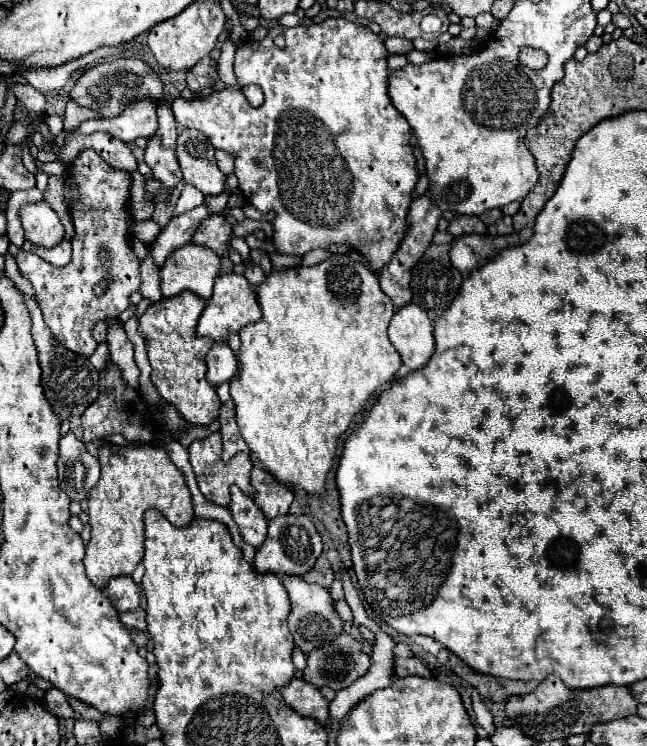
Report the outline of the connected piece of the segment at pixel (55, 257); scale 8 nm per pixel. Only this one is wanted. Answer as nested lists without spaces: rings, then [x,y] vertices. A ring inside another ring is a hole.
[[[65,239],[61,245],[57,245],[57,247],[53,247],[53,249],[43,249],[43,247],[33,245],[31,241],[25,241],[25,243],[23,243],[23,251],[33,251],[33,253],[37,253],[41,259],[49,261],[51,265],[63,267],[63,265],[67,265],[69,259],[71,259],[71,241]]]

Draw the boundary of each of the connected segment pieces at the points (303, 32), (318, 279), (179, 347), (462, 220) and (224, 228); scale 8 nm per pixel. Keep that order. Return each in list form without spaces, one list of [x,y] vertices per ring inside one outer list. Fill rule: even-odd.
[[[329,17],[319,25],[309,25],[309,27],[291,27],[291,29],[283,29],[281,25],[275,25],[273,29],[269,29],[267,37],[261,41],[255,39],[247,39],[237,47],[237,55],[235,55],[235,77],[237,77],[237,89],[235,87],[225,87],[223,91],[213,91],[209,97],[193,97],[193,99],[185,99],[185,97],[177,97],[171,107],[175,113],[175,119],[181,127],[189,127],[189,129],[197,129],[203,135],[207,135],[207,139],[211,141],[211,145],[215,149],[223,149],[225,153],[233,155],[235,159],[235,175],[239,179],[239,189],[245,195],[245,199],[261,213],[275,213],[273,219],[273,229],[275,229],[275,247],[277,251],[285,253],[285,255],[305,255],[311,249],[317,247],[327,247],[333,243],[347,243],[353,249],[357,249],[361,255],[365,255],[371,263],[373,271],[379,271],[383,265],[389,263],[389,259],[393,257],[393,253],[399,247],[399,241],[403,239],[405,233],[405,215],[407,209],[411,205],[411,193],[415,189],[417,183],[417,169],[415,169],[415,157],[413,157],[413,149],[409,145],[411,139],[411,127],[409,123],[403,119],[403,115],[391,105],[391,99],[387,95],[387,77],[389,77],[389,69],[387,69],[387,49],[383,45],[383,41],[379,39],[379,35],[375,35],[371,29],[361,27],[357,23],[351,23],[343,17]],[[277,35],[285,35],[287,45],[283,49],[279,49],[273,39]],[[245,85],[259,85],[265,93],[265,103],[259,109],[253,109],[249,105],[249,101],[243,95],[243,87]]]
[[[329,255],[313,267],[271,271],[255,293],[263,317],[239,331],[239,373],[231,379],[237,425],[249,449],[275,479],[285,485],[299,485],[309,495],[323,495],[339,435],[375,389],[401,367],[397,349],[387,337],[387,325],[395,311],[393,303],[381,291],[377,275],[347,255]]]
[[[191,291],[177,293],[169,299],[159,299],[149,305],[139,317],[139,335],[145,339],[147,355],[151,363],[151,381],[159,395],[171,403],[189,423],[209,425],[219,417],[219,397],[215,387],[205,377],[205,355],[213,345],[213,339],[199,337],[195,327],[205,309],[205,299]]]
[[[457,215],[457,217],[449,223],[447,231],[449,231],[453,237],[465,235],[465,233],[485,233],[485,231],[487,231],[487,225],[485,225],[479,217],[465,217],[465,215],[461,217],[461,215]]]
[[[209,215],[205,221],[199,223],[191,241],[195,245],[205,245],[213,249],[217,255],[223,255],[229,247],[229,239],[231,239],[229,221],[223,215]]]

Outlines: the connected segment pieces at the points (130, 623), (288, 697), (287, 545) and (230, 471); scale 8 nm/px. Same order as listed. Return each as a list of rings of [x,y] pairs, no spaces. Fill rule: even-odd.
[[[143,609],[129,611],[129,613],[119,613],[119,617],[121,617],[121,621],[125,623],[125,627],[145,631],[145,611],[143,611]]]
[[[293,679],[287,687],[281,687],[281,695],[285,697],[285,703],[293,707],[295,713],[303,717],[313,717],[321,725],[327,723],[329,719],[329,703],[317,691],[315,687],[309,687],[303,679]]]
[[[283,515],[269,521],[269,535],[255,553],[255,569],[259,573],[275,575],[303,575],[321,555],[323,543],[313,521],[307,515]]]
[[[211,433],[209,437],[205,437],[205,439],[197,439],[197,441],[193,441],[191,443],[191,447],[189,447],[189,459],[191,459],[191,465],[193,465],[193,471],[195,471],[195,475],[197,475],[197,483],[199,483],[199,489],[201,489],[201,493],[205,495],[205,499],[207,501],[211,501],[211,503],[215,503],[215,505],[223,505],[223,507],[227,507],[229,503],[231,503],[231,493],[229,493],[229,487],[233,485],[233,483],[239,483],[239,487],[247,487],[247,483],[249,483],[249,471],[251,471],[251,467],[253,467],[253,463],[251,463],[251,459],[249,459],[249,455],[237,455],[235,459],[231,459],[229,463],[225,463],[223,459],[221,459],[221,453],[223,453],[223,441],[221,441],[221,435],[219,433]]]

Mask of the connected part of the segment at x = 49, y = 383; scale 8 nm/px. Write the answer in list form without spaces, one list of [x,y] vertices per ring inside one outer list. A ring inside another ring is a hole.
[[[25,295],[25,303],[27,303],[31,319],[33,319],[33,339],[35,339],[35,347],[37,347],[37,353],[39,353],[39,365],[43,369],[41,385],[45,389],[45,397],[51,401],[51,407],[57,413],[59,419],[69,419],[73,415],[83,415],[83,411],[97,399],[99,371],[89,363],[87,357],[81,357],[81,355],[75,355],[75,353],[63,349],[51,337],[45,321],[43,321],[41,309],[39,309],[39,305],[33,297]]]

